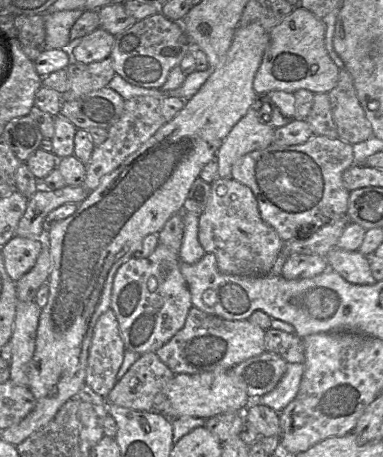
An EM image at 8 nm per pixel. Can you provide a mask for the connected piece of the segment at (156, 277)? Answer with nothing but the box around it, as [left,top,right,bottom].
[110,243,193,355]

